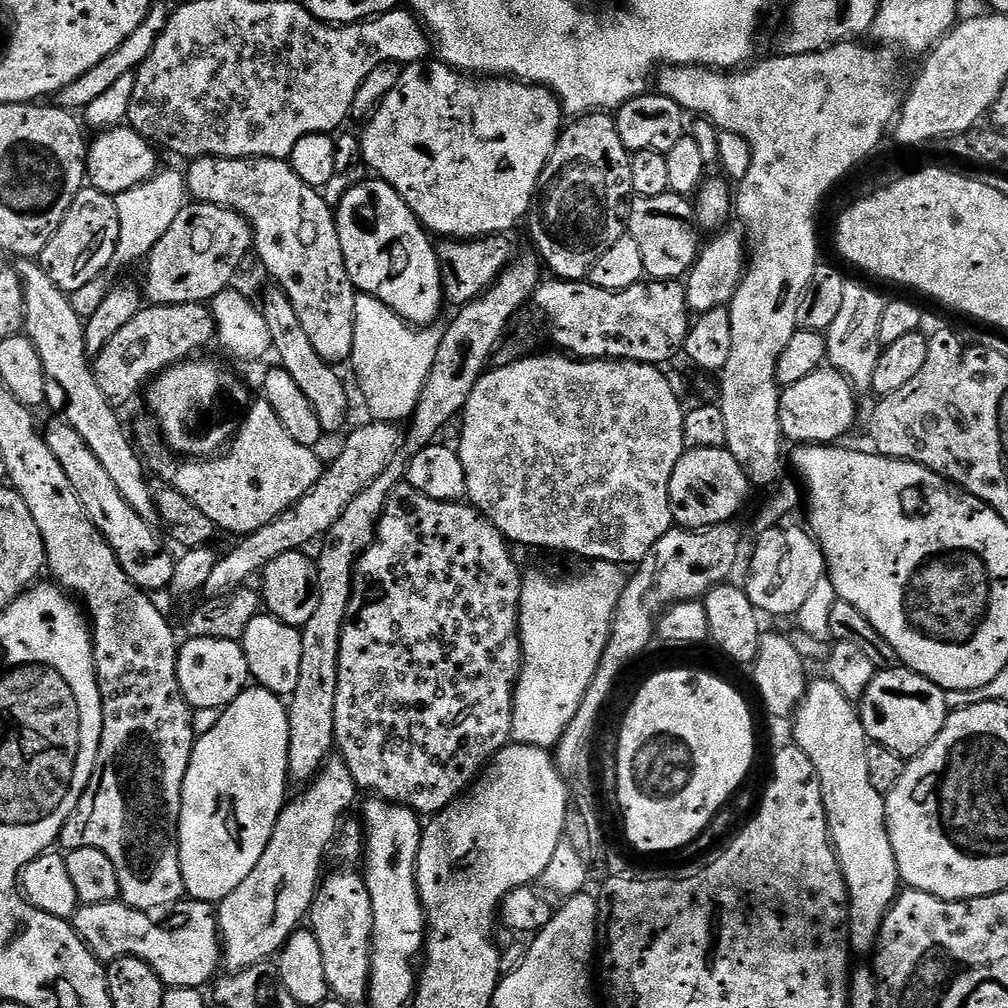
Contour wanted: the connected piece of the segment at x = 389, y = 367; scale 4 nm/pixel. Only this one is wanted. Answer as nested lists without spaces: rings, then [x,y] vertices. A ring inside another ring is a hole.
[[[357,298],[354,302],[354,350],[350,367],[356,371],[364,404],[368,407],[368,412],[372,415],[369,417],[373,421],[401,422],[400,420],[407,421],[411,417],[412,411],[418,406],[422,388],[426,386],[430,366],[434,366],[434,354],[438,354],[440,333],[441,329],[436,326],[424,326],[417,330],[380,300]]]

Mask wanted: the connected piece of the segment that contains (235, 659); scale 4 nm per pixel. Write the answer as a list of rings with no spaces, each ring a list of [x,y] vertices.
[[[222,638],[185,639],[176,654],[178,686],[193,710],[225,709],[249,687],[248,663],[243,643]]]

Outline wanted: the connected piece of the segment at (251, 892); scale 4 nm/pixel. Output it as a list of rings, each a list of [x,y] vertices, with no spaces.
[[[332,758],[296,797],[289,799],[280,811],[278,822],[270,834],[270,842],[266,850],[262,850],[262,858],[258,858],[258,866],[250,870],[242,886],[234,889],[224,900],[219,901],[216,922],[222,941],[222,964],[232,972],[241,972],[255,964],[271,961],[290,939],[293,932],[305,923],[312,899],[316,897],[317,887],[322,879],[320,863],[324,860],[324,851],[332,844],[336,831],[340,828],[340,819],[352,808],[358,797],[356,783],[352,781],[350,770],[346,770],[344,761]]]

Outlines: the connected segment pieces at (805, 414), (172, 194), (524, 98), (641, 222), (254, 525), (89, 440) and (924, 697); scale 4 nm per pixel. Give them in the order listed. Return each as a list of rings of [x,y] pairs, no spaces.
[[[831,366],[819,368],[810,378],[783,389],[778,402],[778,422],[785,441],[796,446],[808,444],[835,445],[856,424],[857,389]]]
[[[172,168],[165,172],[163,169],[114,199],[118,206],[118,246],[114,250],[112,264],[124,268],[127,264],[146,261],[154,246],[158,245],[158,240],[178,217],[178,212],[186,205],[186,180]]]
[[[421,62],[407,65],[400,73],[398,86],[394,86],[394,90],[390,90],[390,94],[386,94],[380,107],[368,117],[363,125],[364,132],[359,133],[363,163],[368,163],[376,171],[373,173],[379,179],[385,180],[390,187],[398,190],[398,194],[404,199],[406,206],[410,206],[412,213],[429,233],[437,232],[440,238],[451,238],[457,242],[468,242],[473,238],[511,233],[511,228],[519,220],[521,223],[527,217],[529,208],[532,207],[540,175],[546,162],[552,156],[552,151],[555,150],[562,131],[560,119],[565,119],[566,113],[556,93],[547,86],[511,78],[473,78],[471,75],[457,72],[455,68],[449,68],[443,62],[432,63]]]
[[[676,192],[658,194],[658,198],[636,198],[631,201],[626,212],[626,232],[634,238],[634,242],[638,242],[645,277],[676,282],[692,271],[692,265],[702,248],[702,239],[693,220],[693,205],[688,203],[685,197]]]
[[[260,398],[223,454],[215,458],[185,459],[180,462],[184,464],[170,465],[164,476],[168,479],[165,481],[214,522],[221,533],[233,532],[236,538],[243,538],[274,522],[274,518],[293,508],[316,485],[322,471],[316,454],[313,449],[298,446],[298,442],[282,430],[282,422],[278,422],[278,414],[270,410],[270,402]]]
[[[24,258],[15,265],[14,271],[19,279],[20,287],[22,289],[22,295],[24,297],[24,331],[23,335],[30,338],[30,342],[34,344],[34,350],[38,352],[38,358],[42,362],[42,370],[46,376],[46,400],[45,405],[48,410],[52,410],[52,414],[61,420],[64,420],[68,425],[72,426],[80,436],[82,440],[86,442],[87,446],[90,448],[91,453],[98,458],[98,462],[102,463],[102,468],[106,471],[106,474],[110,474],[110,482],[114,482],[114,486],[118,486],[118,494],[122,494],[122,498],[126,500],[134,510],[134,514],[138,514],[138,518],[142,518],[147,524],[155,525],[157,523],[158,517],[156,515],[156,497],[154,495],[153,485],[148,485],[148,476],[144,473],[144,464],[140,461],[140,456],[136,453],[136,448],[132,445],[132,440],[128,437],[128,432],[126,429],[120,425],[120,415],[121,413],[117,409],[112,407],[112,404],[106,402],[105,395],[98,390],[98,382],[94,378],[92,369],[90,367],[90,357],[87,354],[86,344],[84,342],[84,327],[85,321],[78,314],[74,314],[74,306],[70,299],[69,293],[62,291],[58,286],[54,286],[54,282],[50,282],[50,278],[46,274],[46,270],[40,267],[39,263],[32,258]]]
[[[903,666],[877,671],[864,699],[859,701],[860,721],[869,741],[894,750],[894,754],[911,758],[925,752],[938,738],[950,711],[946,702],[946,692],[922,674],[911,672]]]

